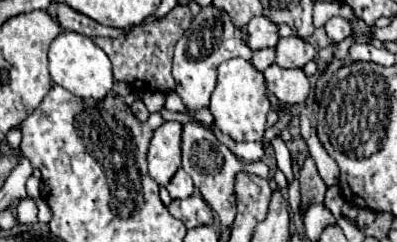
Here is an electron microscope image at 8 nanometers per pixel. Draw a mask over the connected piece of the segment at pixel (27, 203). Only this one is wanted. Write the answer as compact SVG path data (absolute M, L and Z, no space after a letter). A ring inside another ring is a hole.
M33 199L19 201L17 217L19 217L19 223L35 223L37 221L37 205L35 205L35 201Z

